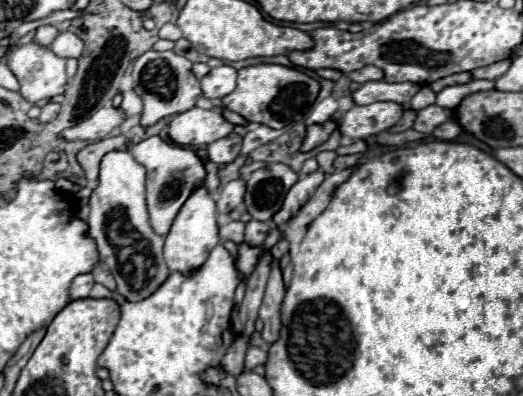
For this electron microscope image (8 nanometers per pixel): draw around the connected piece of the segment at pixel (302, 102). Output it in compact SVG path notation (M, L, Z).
M255 64L239 70L237 88L221 98L221 102L227 110L241 114L249 122L265 124L269 128L285 128L303 120L303 116L313 106L319 90L319 82L297 68L287 68L281 64Z

